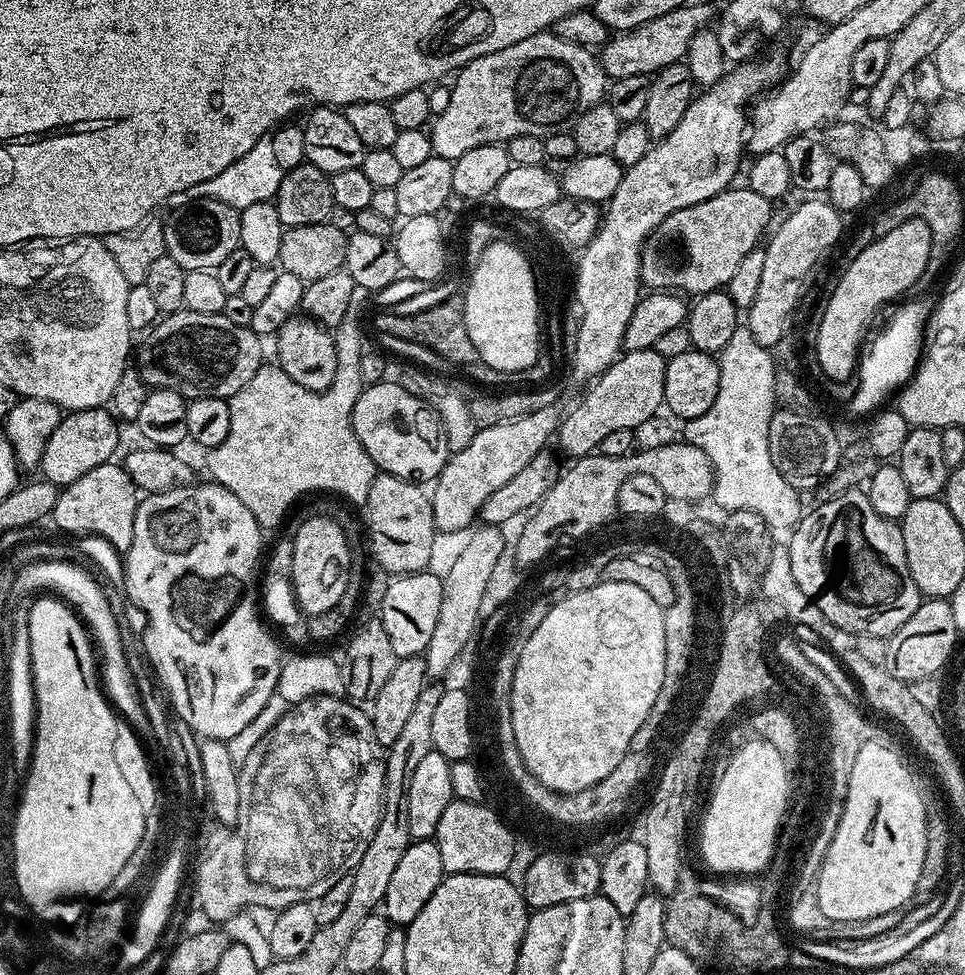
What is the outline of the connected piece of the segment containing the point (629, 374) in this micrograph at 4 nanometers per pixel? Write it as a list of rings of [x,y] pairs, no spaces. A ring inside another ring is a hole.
[[[642,349],[640,352],[628,352],[621,355],[607,370],[595,381],[594,386],[589,387],[584,397],[580,400],[580,405],[576,409],[569,411],[560,424],[558,440],[560,444],[569,452],[572,458],[579,458],[588,453],[595,453],[600,447],[602,438],[614,430],[632,428],[639,420],[648,420],[664,404],[664,383],[666,382],[666,361],[662,354],[658,354],[653,349]]]

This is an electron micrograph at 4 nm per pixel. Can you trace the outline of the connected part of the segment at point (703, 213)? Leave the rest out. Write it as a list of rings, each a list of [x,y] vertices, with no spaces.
[[[729,186],[716,196],[698,202],[700,208],[686,206],[682,210],[674,210],[657,228],[653,228],[644,247],[641,249],[640,278],[643,287],[648,290],[667,290],[669,293],[687,294],[695,298],[702,295],[700,288],[709,292],[717,291],[718,286],[727,286],[730,278],[734,278],[734,270],[738,270],[742,258],[750,254],[765,239],[764,231],[772,220],[773,201],[762,198],[762,194],[754,194],[747,186]]]

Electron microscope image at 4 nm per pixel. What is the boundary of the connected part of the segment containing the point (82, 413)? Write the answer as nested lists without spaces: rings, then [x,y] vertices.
[[[107,407],[77,410],[61,417],[59,425],[42,448],[43,477],[57,486],[67,486],[94,466],[107,463],[118,444],[118,424]]]

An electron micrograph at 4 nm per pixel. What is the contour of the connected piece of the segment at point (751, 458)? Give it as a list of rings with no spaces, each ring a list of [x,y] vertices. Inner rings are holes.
[[[738,326],[730,342],[720,353],[720,381],[718,382],[718,398],[714,398],[714,406],[706,410],[698,418],[687,421],[683,425],[683,439],[689,444],[698,446],[702,454],[706,454],[708,463],[712,466],[711,499],[716,499],[724,507],[725,513],[746,510],[758,514],[773,530],[779,528],[795,529],[802,519],[800,500],[797,489],[792,488],[782,478],[778,466],[774,466],[774,458],[770,458],[770,418],[778,407],[778,393],[776,390],[777,361],[772,361],[773,353],[762,347],[750,334],[747,326]]]

